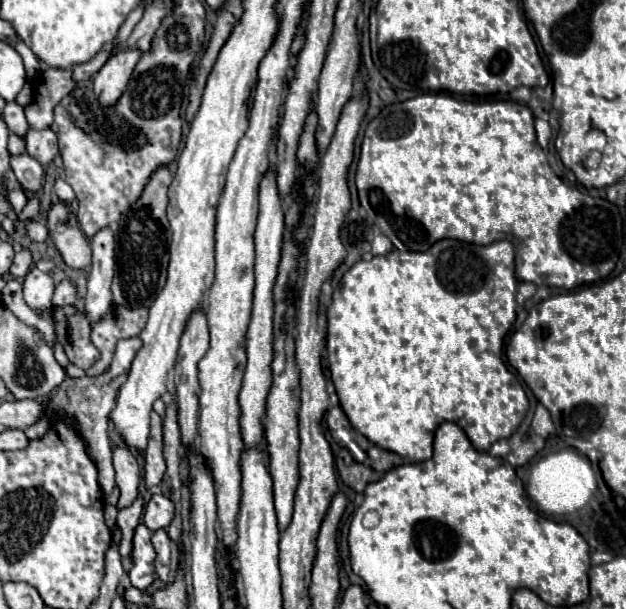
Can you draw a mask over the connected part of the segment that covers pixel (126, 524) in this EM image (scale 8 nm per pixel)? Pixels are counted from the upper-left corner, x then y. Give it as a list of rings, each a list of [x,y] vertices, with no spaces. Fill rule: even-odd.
[[[138,497],[130,507],[124,507],[118,511],[118,525],[122,529],[122,543],[120,543],[120,555],[124,563],[130,563],[130,555],[132,555],[132,537],[134,531],[140,523],[140,515],[142,515],[142,497]]]

